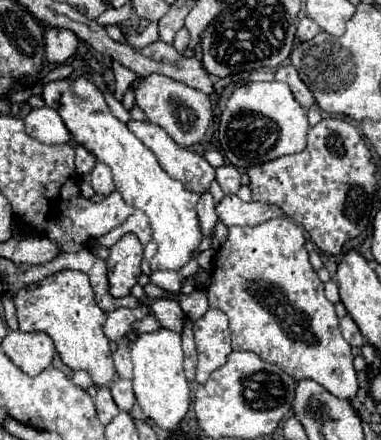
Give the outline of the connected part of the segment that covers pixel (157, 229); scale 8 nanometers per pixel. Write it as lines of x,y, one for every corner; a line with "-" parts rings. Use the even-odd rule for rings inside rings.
76,77
46,83
42,97
48,107
56,109
62,115
74,141
86,145
98,161
106,163
112,169
114,185
122,193
124,201
134,209
142,209
150,217
154,241
158,245
158,253
150,259
152,271
178,271
180,267
184,267
202,241
202,231
196,215
196,203
200,195
188,191
180,181
172,179
160,167
156,155
134,133
130,133
122,121
118,121
110,113
102,91
88,79

